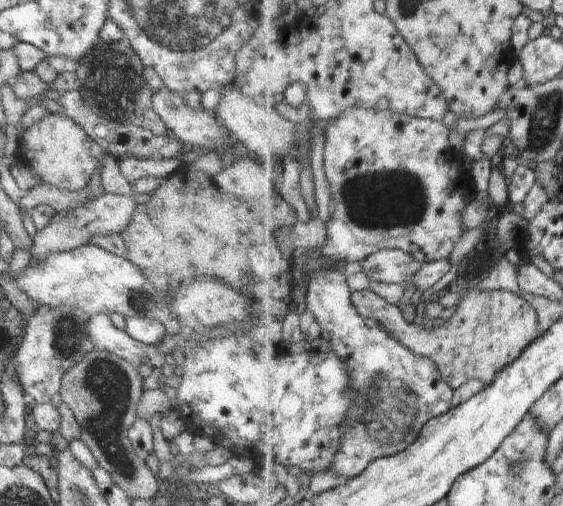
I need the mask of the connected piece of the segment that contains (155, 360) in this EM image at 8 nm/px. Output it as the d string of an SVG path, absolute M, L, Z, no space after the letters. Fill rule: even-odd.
M91 315L87 321L87 332L95 349L110 352L130 362L134 367L149 363L153 368L161 368L168 361L167 356L162 355L154 345L135 341L125 331L115 328L107 315Z

